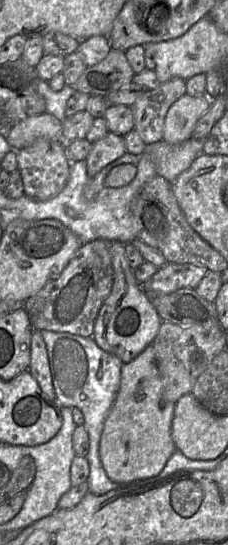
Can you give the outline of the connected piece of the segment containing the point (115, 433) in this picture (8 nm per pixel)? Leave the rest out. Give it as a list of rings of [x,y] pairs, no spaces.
[[[150,344],[131,362],[122,365],[119,389],[104,421],[99,443],[99,458],[111,481],[129,484],[160,473],[167,460],[176,451],[171,437],[174,406],[175,403],[163,400],[163,382],[157,368],[154,347]]]

